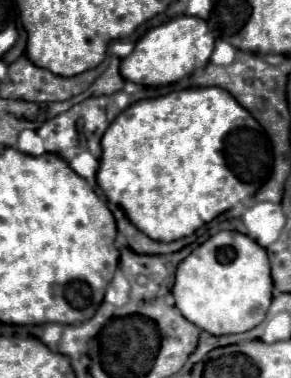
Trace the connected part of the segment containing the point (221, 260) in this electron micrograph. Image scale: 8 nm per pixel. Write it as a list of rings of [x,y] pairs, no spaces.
[[[219,231],[179,263],[171,293],[187,321],[211,335],[231,335],[245,333],[265,319],[271,289],[271,265],[265,249],[243,233]]]

